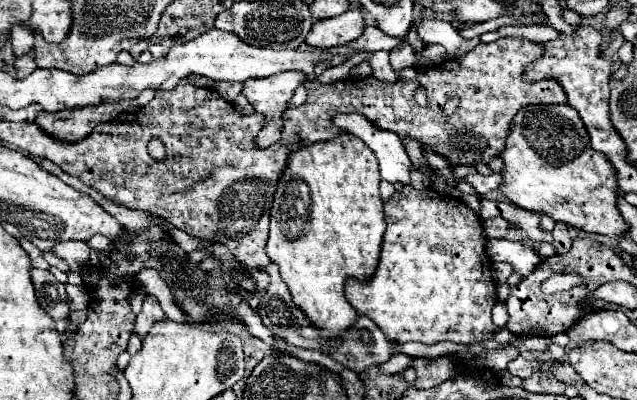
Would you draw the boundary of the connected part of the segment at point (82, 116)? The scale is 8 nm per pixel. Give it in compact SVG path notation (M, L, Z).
M141 92L135 100L115 100L115 104L97 104L91 108L71 108L67 112L39 112L37 124L51 136L61 140L81 140L85 138L95 124L113 120L123 112L137 112L147 104L155 92Z

